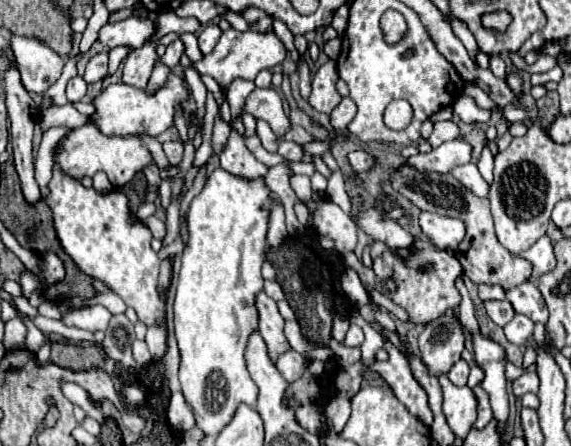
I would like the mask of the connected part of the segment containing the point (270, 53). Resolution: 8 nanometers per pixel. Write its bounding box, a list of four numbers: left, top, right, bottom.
[194,27,286,87]

